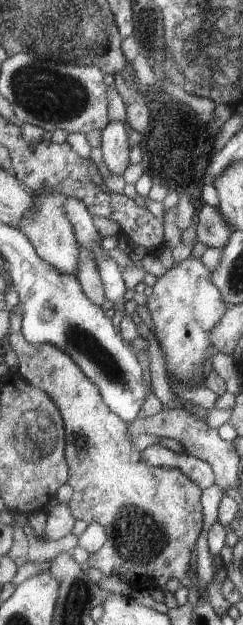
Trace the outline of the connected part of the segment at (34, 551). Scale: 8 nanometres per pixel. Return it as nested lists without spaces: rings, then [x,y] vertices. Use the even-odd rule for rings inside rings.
[[[30,525],[22,529],[22,532],[27,539],[27,561],[34,563],[45,563],[79,545],[78,537],[72,533],[63,539],[46,542],[36,537]]]

